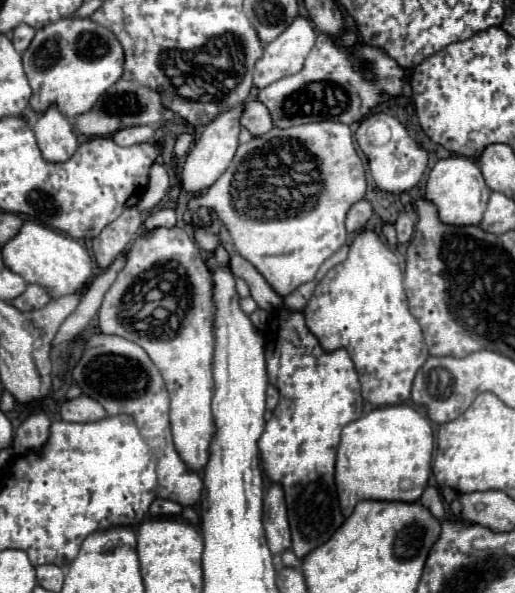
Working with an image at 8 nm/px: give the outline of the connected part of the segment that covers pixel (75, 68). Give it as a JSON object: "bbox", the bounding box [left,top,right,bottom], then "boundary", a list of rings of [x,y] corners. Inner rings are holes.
{"bbox":[23,17,123,117],"boundary":[[[67,17],[35,33],[33,43],[23,53],[23,69],[33,89],[29,99],[31,109],[43,113],[55,105],[61,115],[75,117],[87,113],[99,95],[123,75],[123,47],[107,27],[91,19]]]}

